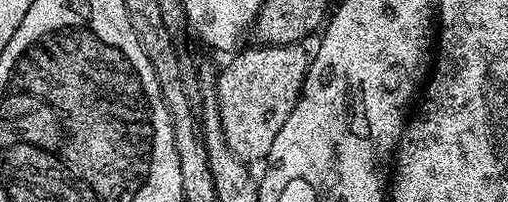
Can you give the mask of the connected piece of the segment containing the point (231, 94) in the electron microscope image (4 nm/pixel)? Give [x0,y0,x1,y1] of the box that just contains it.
[215,44,309,164]

